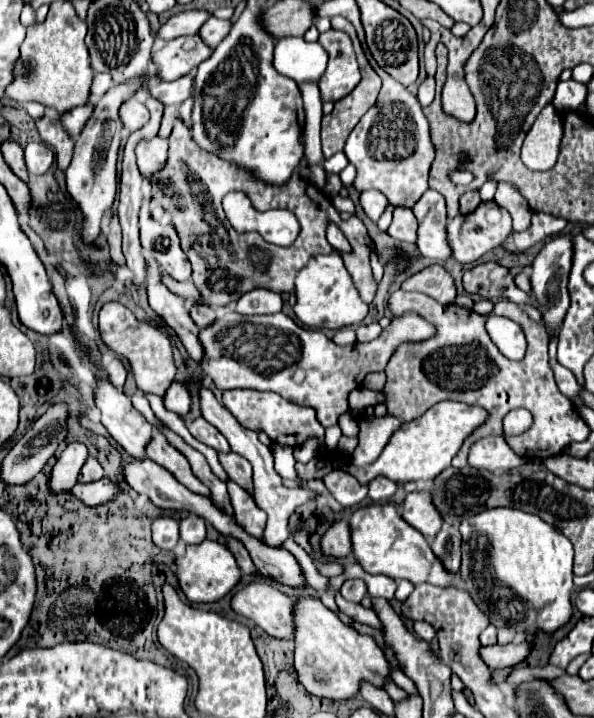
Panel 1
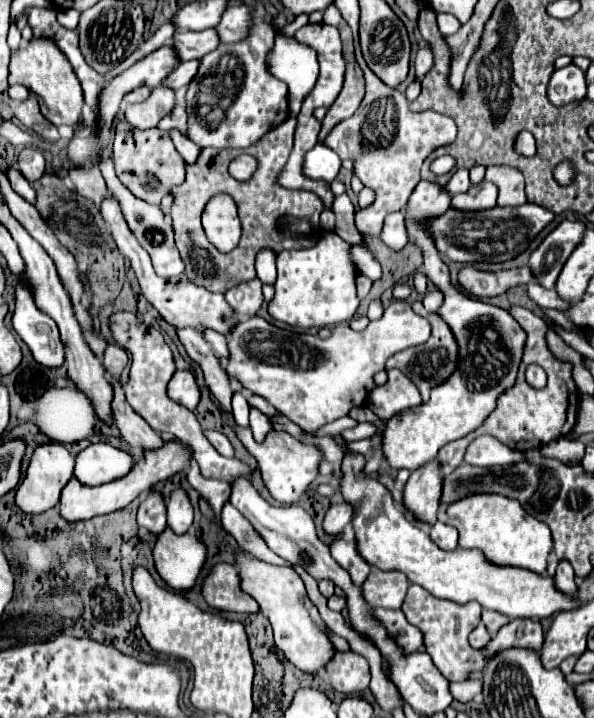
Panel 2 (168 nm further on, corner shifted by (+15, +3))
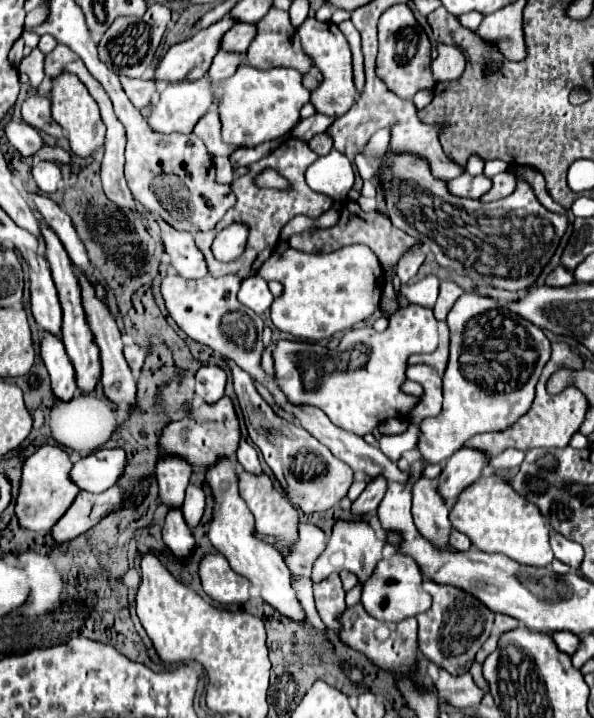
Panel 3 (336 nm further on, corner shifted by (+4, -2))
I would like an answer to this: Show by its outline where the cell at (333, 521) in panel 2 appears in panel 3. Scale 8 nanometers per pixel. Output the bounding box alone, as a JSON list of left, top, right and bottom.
[352,476,388,516]

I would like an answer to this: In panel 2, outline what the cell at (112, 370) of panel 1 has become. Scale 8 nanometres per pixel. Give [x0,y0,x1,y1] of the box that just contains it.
[103,343,129,377]

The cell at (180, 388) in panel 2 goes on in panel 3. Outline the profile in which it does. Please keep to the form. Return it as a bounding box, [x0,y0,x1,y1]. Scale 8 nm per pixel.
[196,366,226,402]

